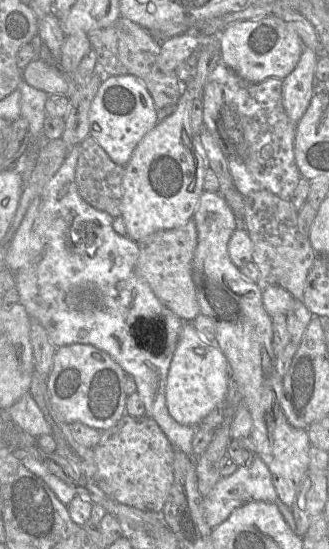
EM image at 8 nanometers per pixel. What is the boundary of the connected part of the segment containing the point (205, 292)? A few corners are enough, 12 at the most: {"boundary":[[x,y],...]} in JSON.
{"boundary":[[204,190],[192,280],[214,323],[254,455],[291,507],[307,430],[282,409],[272,317],[229,257],[239,222]]}

